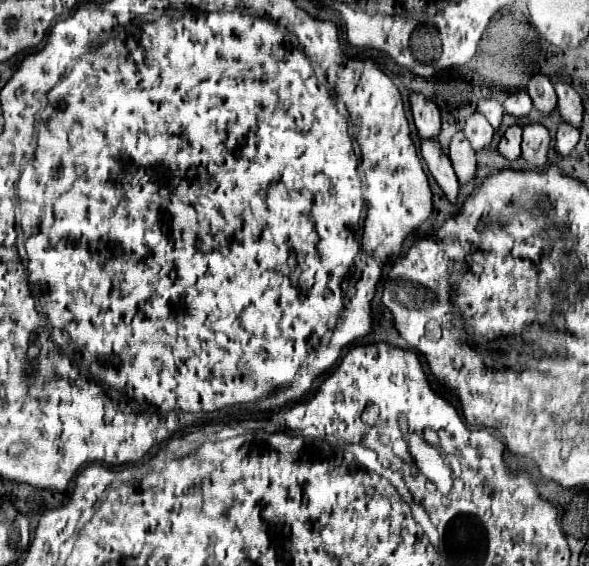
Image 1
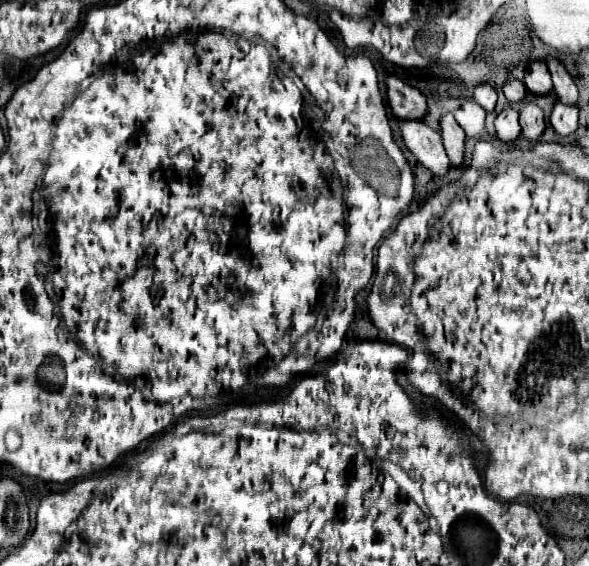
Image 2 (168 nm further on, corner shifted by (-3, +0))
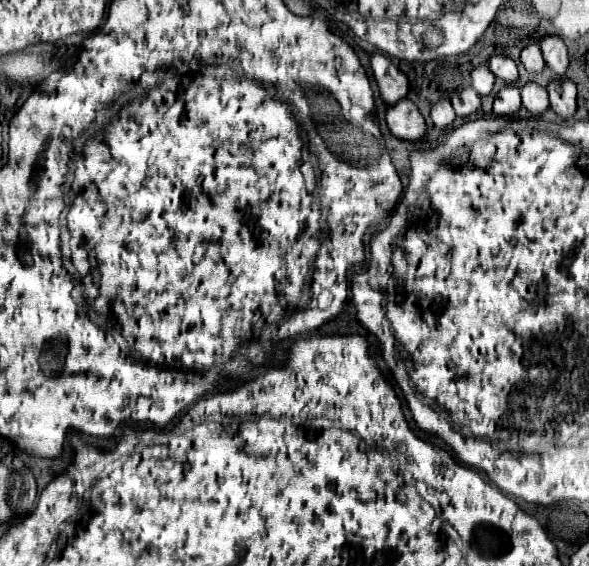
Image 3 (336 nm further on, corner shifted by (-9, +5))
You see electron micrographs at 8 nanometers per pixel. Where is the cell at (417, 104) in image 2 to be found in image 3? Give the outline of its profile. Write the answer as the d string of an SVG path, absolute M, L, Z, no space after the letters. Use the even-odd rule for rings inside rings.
M375 53L369 57L369 65L375 77L375 83L379 87L379 93L385 103L393 105L393 101L399 101L407 97L409 93L409 81L407 77L391 63L391 59Z

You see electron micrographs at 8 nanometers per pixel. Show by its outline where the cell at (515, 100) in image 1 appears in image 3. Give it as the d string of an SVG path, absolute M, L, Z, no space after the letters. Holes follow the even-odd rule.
M493 53L493 55L489 57L489 63L487 63L487 65L489 65L489 71L491 71L495 77L503 79L505 83L513 83L513 81L519 79L517 65L515 65L515 61L513 61L511 57L507 57L507 55Z

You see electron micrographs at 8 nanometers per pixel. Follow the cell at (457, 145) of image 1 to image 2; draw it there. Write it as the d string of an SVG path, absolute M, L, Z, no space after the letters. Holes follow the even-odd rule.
M443 114L441 118L441 138L443 146L447 150L447 156L451 158L451 164L455 168L463 166L463 156L465 156L465 132L461 126L455 122L453 114Z

